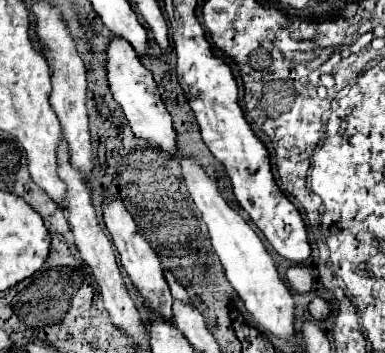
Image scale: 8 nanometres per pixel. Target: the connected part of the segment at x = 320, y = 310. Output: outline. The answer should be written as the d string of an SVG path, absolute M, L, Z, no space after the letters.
M316 296L316 298L310 302L308 310L310 310L310 314L312 314L312 318L314 318L316 322L326 322L326 320L330 318L330 304L328 304L328 300L324 300L324 298L320 298L320 296Z

